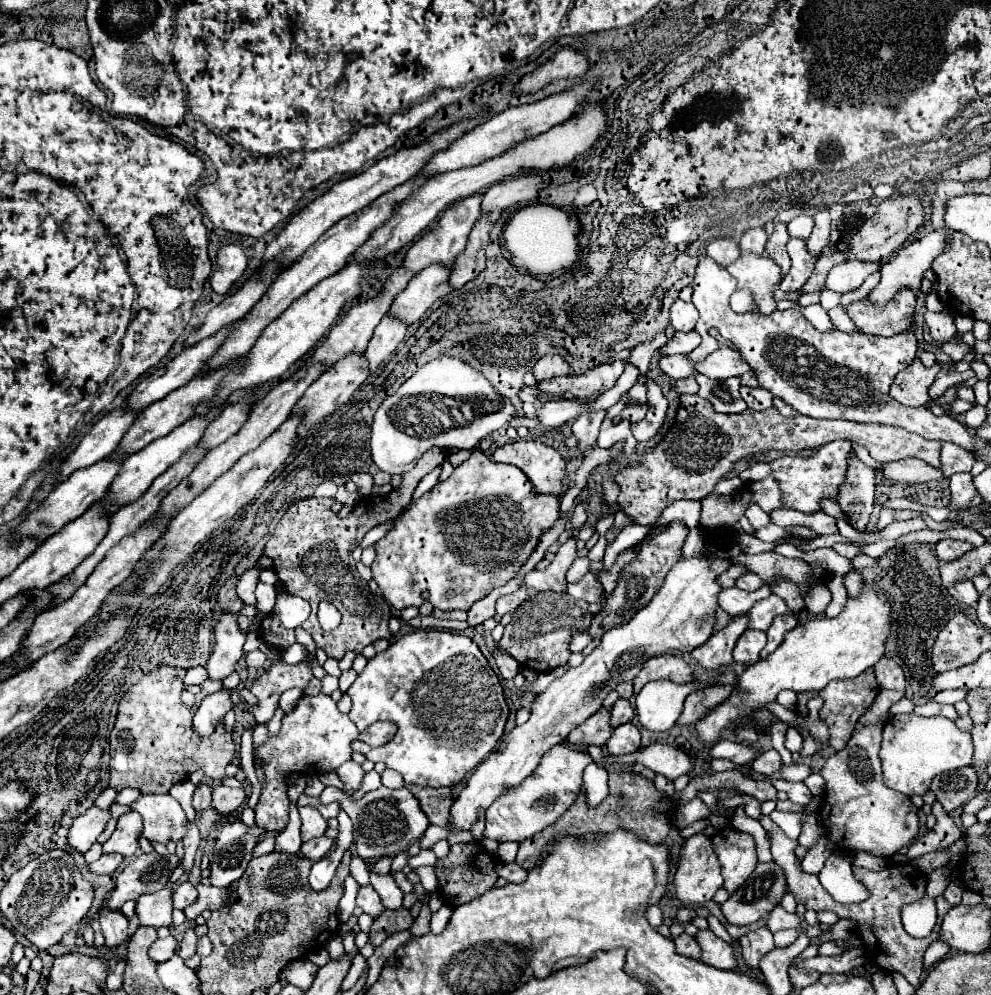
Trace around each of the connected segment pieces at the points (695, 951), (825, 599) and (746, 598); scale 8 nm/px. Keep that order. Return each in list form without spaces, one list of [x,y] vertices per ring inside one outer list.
[[[686,932],[680,934],[680,936],[674,940],[674,944],[676,944],[676,952],[678,952],[678,954],[688,956],[688,958],[694,958],[694,960],[700,960],[702,950],[700,950],[698,942],[696,942],[692,936],[688,936]]]
[[[818,582],[818,584],[812,588],[812,592],[806,594],[806,610],[808,610],[810,614],[824,614],[826,606],[830,604],[830,600],[832,600],[832,592],[828,590],[826,584]]]
[[[764,583],[759,590],[744,592],[740,588],[726,588],[720,592],[720,608],[728,612],[730,616],[740,616],[748,612],[758,600],[764,600],[770,596],[771,590],[768,583]]]

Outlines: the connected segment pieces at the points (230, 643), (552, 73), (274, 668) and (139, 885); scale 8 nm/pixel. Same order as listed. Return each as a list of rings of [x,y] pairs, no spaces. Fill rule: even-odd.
[[[222,612],[214,628],[214,652],[208,660],[208,674],[212,680],[224,680],[236,670],[236,662],[242,658],[242,644],[246,634],[238,626],[238,614]]]
[[[562,48],[550,62],[538,66],[532,74],[524,76],[518,84],[520,92],[536,92],[544,88],[554,78],[574,78],[582,76],[588,70],[588,60],[582,52],[576,52],[572,48]]]
[[[284,660],[274,662],[270,666],[270,670],[264,670],[250,688],[250,692],[258,698],[258,704],[250,706],[246,702],[238,702],[234,706],[238,710],[250,712],[256,718],[256,722],[260,722],[260,724],[268,722],[278,708],[280,694],[294,686],[300,690],[306,690],[306,684],[310,680],[312,680],[312,672],[304,662],[300,662],[300,664],[286,664]]]
[[[156,852],[134,858],[116,878],[116,888],[106,900],[108,908],[122,908],[126,900],[152,894],[164,888],[170,872],[180,864],[180,856],[160,856]]]

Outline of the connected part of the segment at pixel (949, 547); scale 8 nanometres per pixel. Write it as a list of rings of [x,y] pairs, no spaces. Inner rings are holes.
[[[946,538],[946,540],[940,540],[940,542],[936,544],[936,554],[938,554],[938,560],[950,562],[950,560],[960,558],[962,554],[966,554],[966,552],[968,552],[968,550],[972,550],[972,548],[974,548],[974,546],[972,546],[970,542]]]

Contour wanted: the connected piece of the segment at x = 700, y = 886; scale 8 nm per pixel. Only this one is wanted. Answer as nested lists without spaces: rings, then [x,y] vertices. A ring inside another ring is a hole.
[[[706,834],[690,836],[680,852],[680,864],[674,874],[676,898],[686,906],[700,906],[712,900],[722,884],[724,878],[710,838]]]

